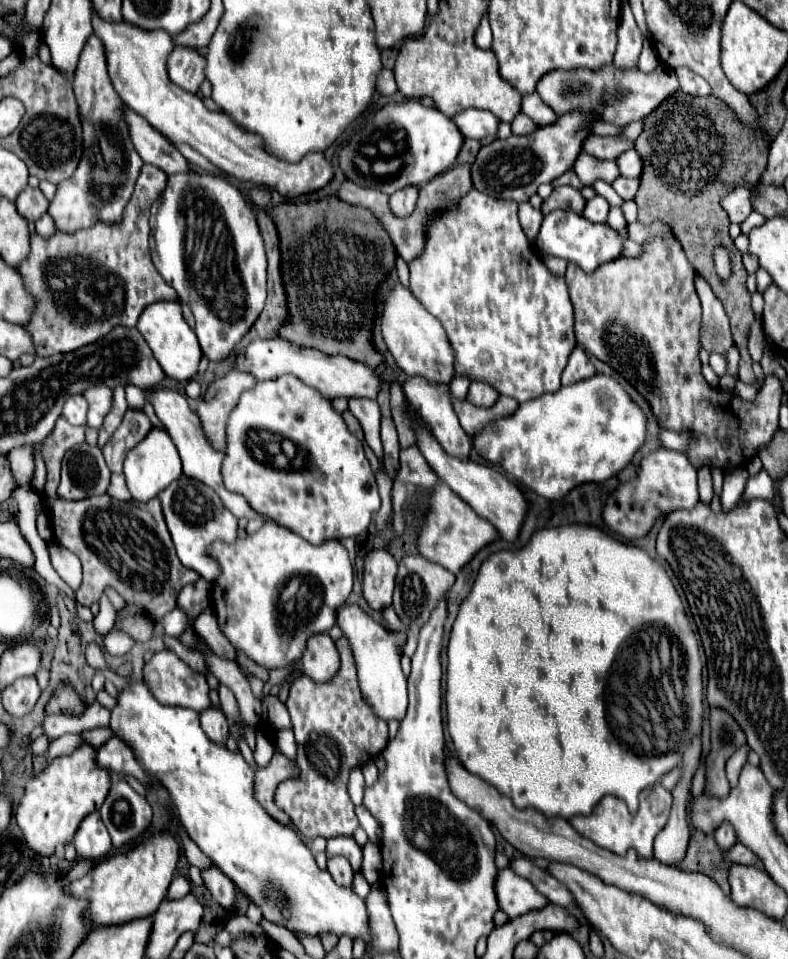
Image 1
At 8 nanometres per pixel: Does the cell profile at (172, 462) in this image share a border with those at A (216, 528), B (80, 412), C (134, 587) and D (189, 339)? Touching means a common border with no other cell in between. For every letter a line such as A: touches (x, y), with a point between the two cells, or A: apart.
A: touches (170, 483)
B: apart
C: touches (145, 502)
D: apart

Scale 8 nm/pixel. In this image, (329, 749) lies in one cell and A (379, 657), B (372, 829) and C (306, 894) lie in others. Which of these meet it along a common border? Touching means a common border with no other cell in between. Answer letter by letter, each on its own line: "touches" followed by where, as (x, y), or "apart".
A: touches (358, 683)
B: touches (356, 816)
C: touches (298, 832)

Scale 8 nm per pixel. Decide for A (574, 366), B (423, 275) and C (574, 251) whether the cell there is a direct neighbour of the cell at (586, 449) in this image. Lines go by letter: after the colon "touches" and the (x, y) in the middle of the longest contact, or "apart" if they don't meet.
A: touches (578, 380)
B: touches (541, 395)
C: apart

